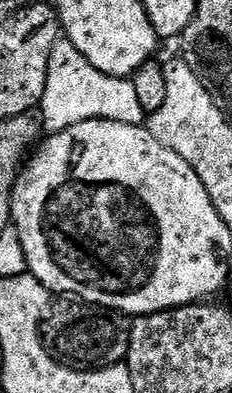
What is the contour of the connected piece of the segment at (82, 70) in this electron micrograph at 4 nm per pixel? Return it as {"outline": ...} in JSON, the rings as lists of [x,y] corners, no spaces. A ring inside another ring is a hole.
{"outline":[[[66,38],[50,50],[50,70],[46,74],[46,94],[38,105],[42,124],[49,133],[61,132],[78,122],[87,120],[113,120],[123,124],[143,125],[146,114],[138,102],[131,79],[102,74]]]}

